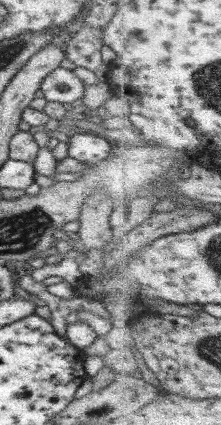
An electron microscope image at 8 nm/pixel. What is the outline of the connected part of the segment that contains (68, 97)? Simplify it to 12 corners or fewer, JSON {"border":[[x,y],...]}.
{"border":[[58,68],[40,89],[47,102],[68,107],[85,86],[74,71]]}

